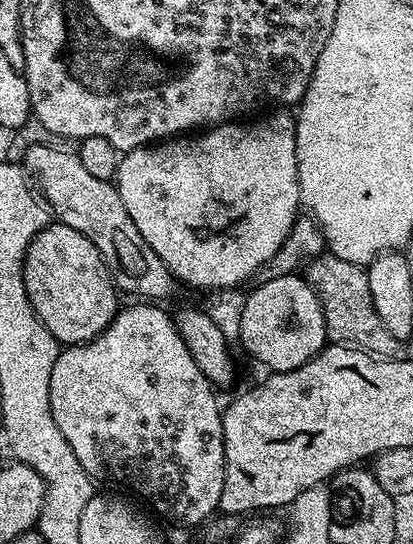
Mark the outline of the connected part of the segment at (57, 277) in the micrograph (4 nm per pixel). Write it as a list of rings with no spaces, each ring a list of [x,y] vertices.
[[[60,221],[50,222],[31,241],[25,255],[23,281],[39,321],[43,321],[61,345],[87,343],[94,339],[111,325],[119,310],[117,284],[99,249],[95,249],[83,233]]]

